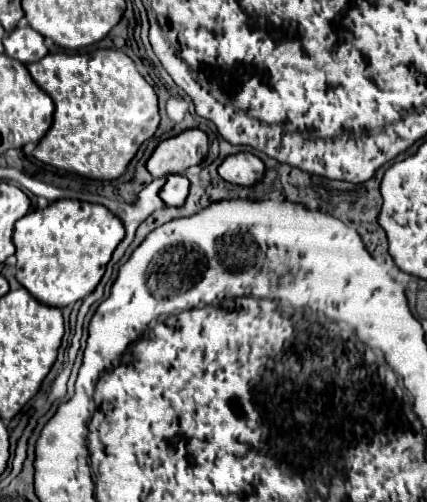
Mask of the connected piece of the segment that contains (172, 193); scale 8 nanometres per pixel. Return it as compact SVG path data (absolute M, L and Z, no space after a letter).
M170 174L166 178L166 184L160 190L160 198L170 206L182 206L188 196L188 178L182 174Z

